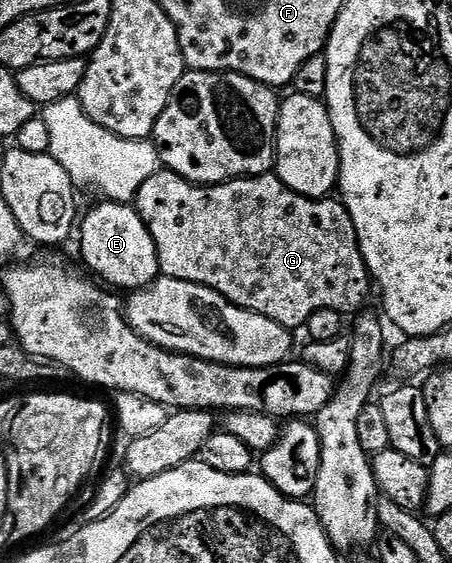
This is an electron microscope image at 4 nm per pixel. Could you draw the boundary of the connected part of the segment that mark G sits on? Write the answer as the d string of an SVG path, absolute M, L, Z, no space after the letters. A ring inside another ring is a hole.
M160 168L141 184L133 205L145 228L149 228L149 236L153 236L159 269L164 275L213 288L233 304L269 316L269 320L295 332L298 326L306 327L309 316L318 310L354 315L366 307L363 305L367 297L373 294L373 279L361 256L357 228L353 228L342 201L333 199L295 194L274 172L256 178L235 178L216 186L198 186Z

